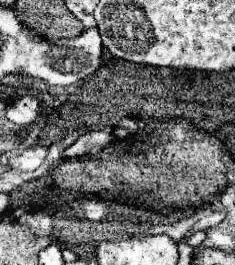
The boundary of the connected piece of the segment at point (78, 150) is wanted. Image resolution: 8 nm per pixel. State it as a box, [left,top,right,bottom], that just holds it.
[64,132,110,158]

